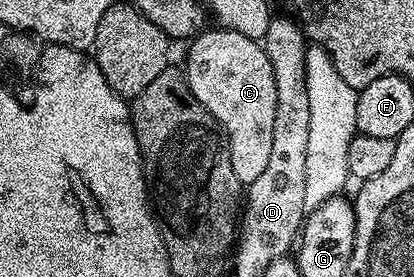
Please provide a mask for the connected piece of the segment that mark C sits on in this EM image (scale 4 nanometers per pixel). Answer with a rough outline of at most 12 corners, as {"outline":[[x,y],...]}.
{"outline":[[217,26],[188,41],[194,98],[247,186],[271,158],[275,74],[264,47]]}

